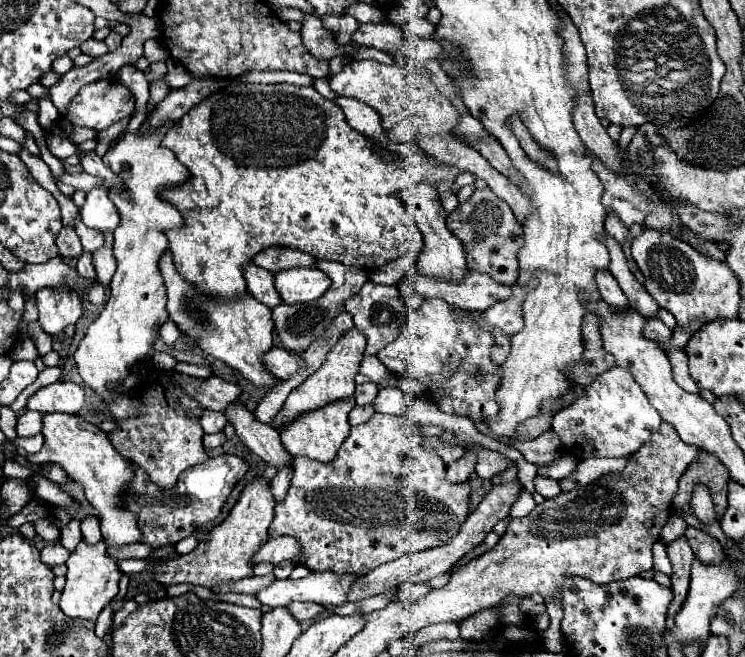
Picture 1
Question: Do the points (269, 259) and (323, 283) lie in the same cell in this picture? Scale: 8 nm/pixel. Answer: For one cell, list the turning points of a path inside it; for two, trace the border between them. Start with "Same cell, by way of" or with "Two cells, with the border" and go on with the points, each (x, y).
Two cells, with the border (274, 275), (275, 272), (280, 272), (281, 270), (290, 270), (293, 268), (300, 267), (315, 267)

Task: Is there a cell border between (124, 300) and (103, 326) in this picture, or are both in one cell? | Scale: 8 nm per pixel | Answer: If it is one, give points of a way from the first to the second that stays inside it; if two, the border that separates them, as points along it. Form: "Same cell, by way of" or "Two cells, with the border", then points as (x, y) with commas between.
Same cell, by way of (107, 315)

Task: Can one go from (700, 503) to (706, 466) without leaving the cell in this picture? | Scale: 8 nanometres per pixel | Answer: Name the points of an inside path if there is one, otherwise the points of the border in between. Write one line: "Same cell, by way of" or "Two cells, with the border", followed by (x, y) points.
Two cells, with the border (692, 513), (690, 505), (692, 489), (695, 487), (695, 484), (703, 483), (711, 491), (715, 512), (720, 519)

